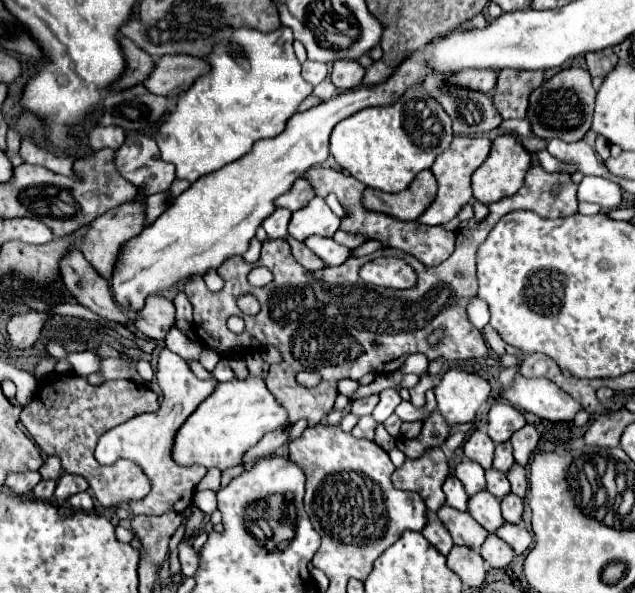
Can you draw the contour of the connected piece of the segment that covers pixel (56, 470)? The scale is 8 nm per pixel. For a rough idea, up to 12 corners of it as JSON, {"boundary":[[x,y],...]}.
{"boundary":[[48,457],[38,469],[42,479],[58,479],[62,467],[56,457]]}

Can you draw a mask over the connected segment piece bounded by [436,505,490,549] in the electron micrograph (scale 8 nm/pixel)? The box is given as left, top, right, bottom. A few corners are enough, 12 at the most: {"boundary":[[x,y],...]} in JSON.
{"boundary":[[444,505],[436,515],[456,545],[478,549],[490,535],[470,513]]}

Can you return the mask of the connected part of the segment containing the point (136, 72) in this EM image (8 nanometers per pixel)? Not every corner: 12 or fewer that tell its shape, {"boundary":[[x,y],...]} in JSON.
{"boundary":[[120,37],[128,67],[114,89],[126,91],[154,71],[156,61]]}

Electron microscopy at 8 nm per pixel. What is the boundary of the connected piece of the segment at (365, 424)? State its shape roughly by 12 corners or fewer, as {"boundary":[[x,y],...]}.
{"boundary":[[371,415],[352,429],[358,439],[374,440],[377,423]]}

